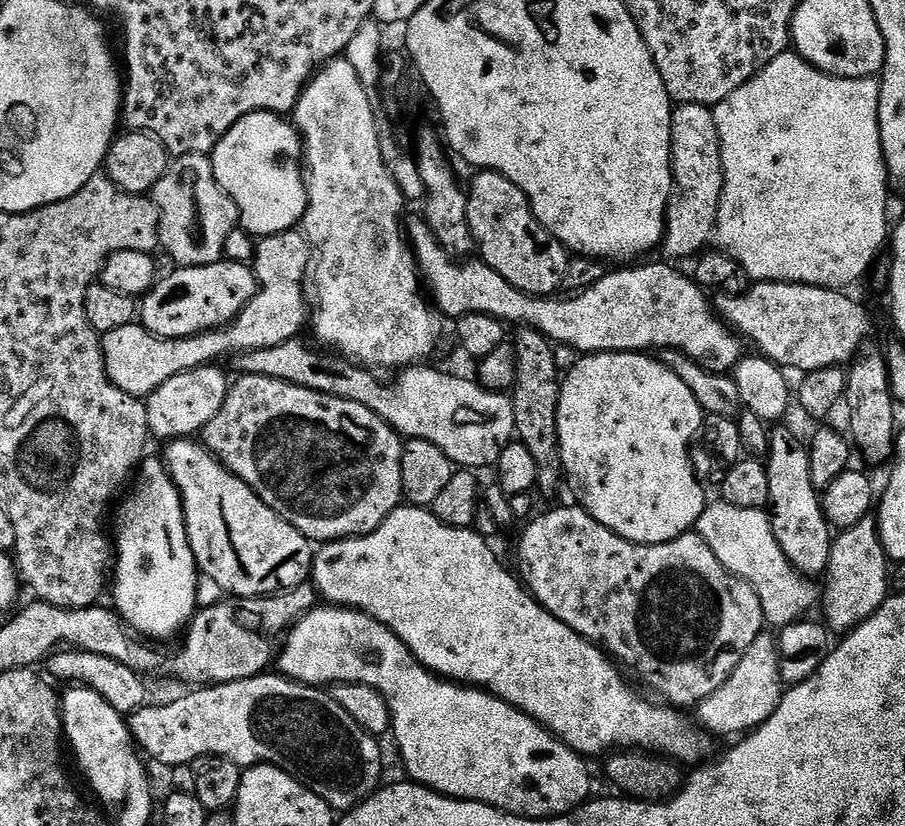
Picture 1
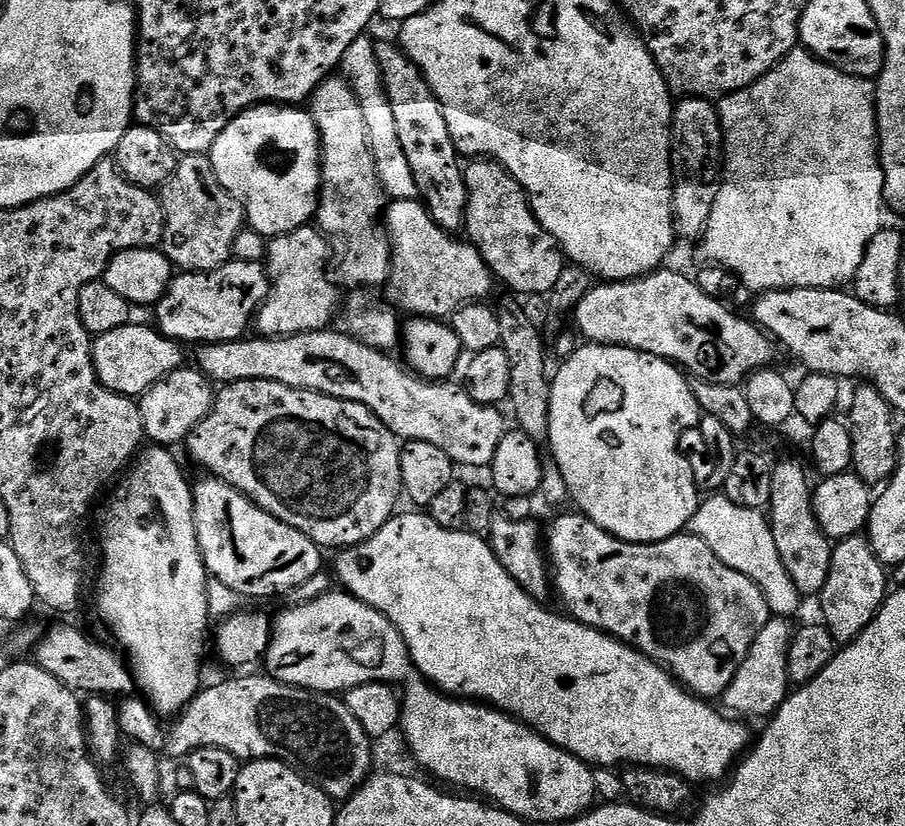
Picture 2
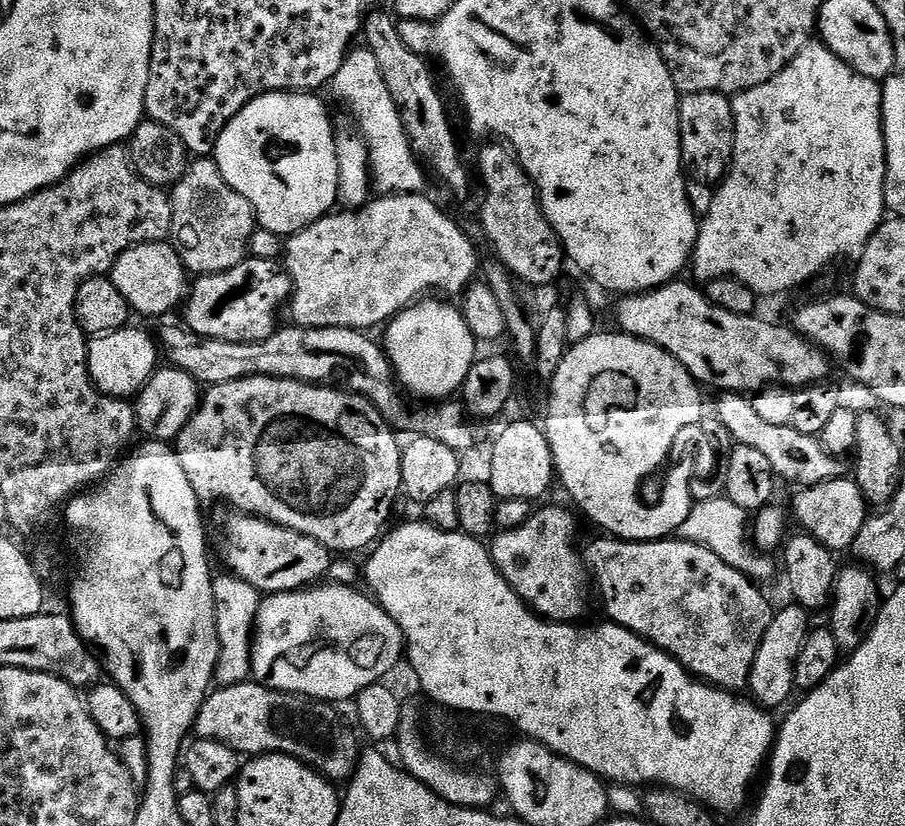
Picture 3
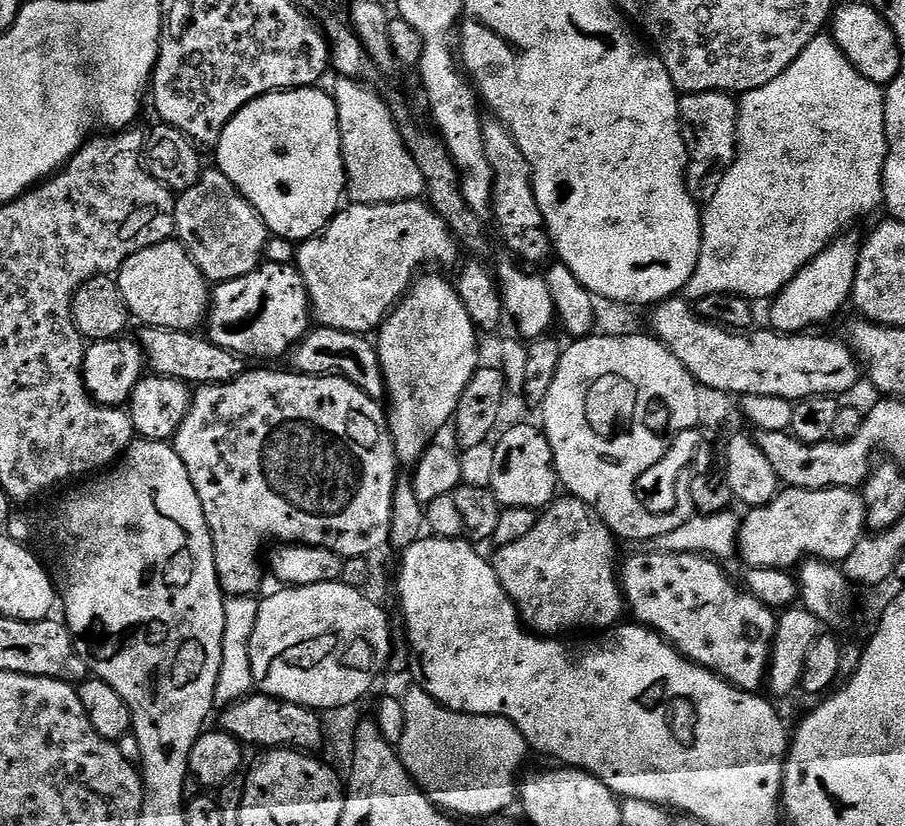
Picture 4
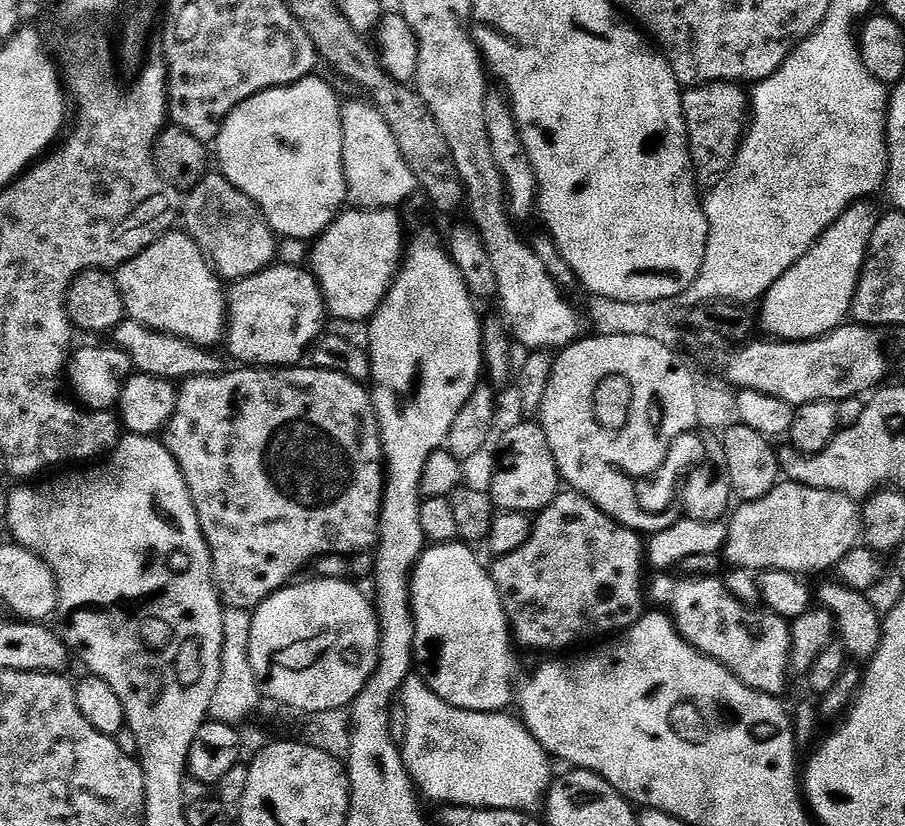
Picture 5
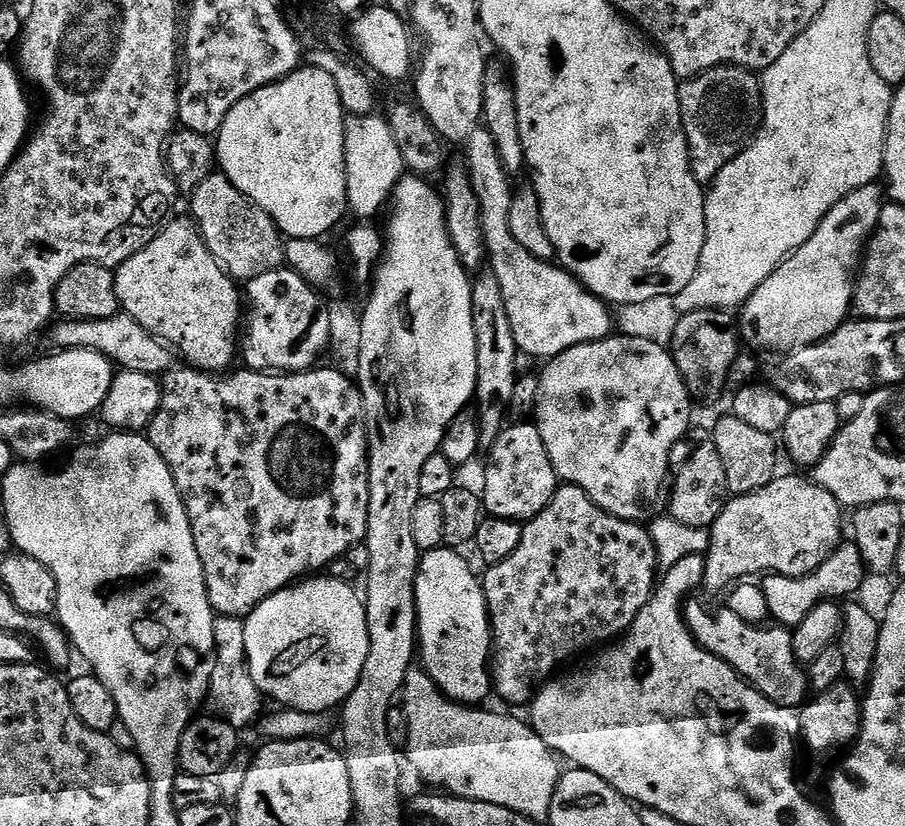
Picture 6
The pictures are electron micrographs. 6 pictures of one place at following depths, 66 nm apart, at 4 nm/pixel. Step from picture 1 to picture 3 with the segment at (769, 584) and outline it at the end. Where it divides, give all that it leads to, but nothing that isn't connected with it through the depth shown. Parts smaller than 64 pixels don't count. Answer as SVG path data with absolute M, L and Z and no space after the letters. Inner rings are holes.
M726 498L718 500L702 500L692 504L686 522L682 522L678 533L679 539L694 542L714 550L722 562L734 566L742 575L753 582L768 580L772 575L777 575L778 568L772 565L773 557L757 548L750 539L750 516L742 510L742 506L734 506Z

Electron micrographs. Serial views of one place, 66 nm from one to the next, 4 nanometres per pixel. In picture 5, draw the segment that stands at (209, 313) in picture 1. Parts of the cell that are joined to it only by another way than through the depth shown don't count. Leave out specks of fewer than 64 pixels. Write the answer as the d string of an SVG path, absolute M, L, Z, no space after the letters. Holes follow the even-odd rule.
M276 262L250 278L235 281L226 292L226 345L240 366L299 365L325 331L324 320L326 309L320 285L304 266Z

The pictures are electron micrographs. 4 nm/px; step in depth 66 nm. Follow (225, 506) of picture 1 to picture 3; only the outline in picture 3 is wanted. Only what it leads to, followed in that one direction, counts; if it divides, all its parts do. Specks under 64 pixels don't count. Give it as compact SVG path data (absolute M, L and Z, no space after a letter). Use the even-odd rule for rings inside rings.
M236 514L233 517L228 524L231 575L245 580L261 594L299 592L327 577L334 556L314 538L261 520L259 516Z

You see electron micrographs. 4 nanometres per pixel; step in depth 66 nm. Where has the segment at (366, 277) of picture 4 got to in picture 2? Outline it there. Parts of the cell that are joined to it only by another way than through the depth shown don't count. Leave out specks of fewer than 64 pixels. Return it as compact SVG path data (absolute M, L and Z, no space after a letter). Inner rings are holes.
M393 199L386 208L386 231L392 246L392 271L386 291L401 313L444 322L462 306L489 299L494 277L480 251L467 239L442 230L419 199ZM305 226L271 237L266 257L270 291L254 317L262 336L293 336L303 332L323 332L340 312L340 292L328 281L324 263L328 260L328 244L319 227Z

